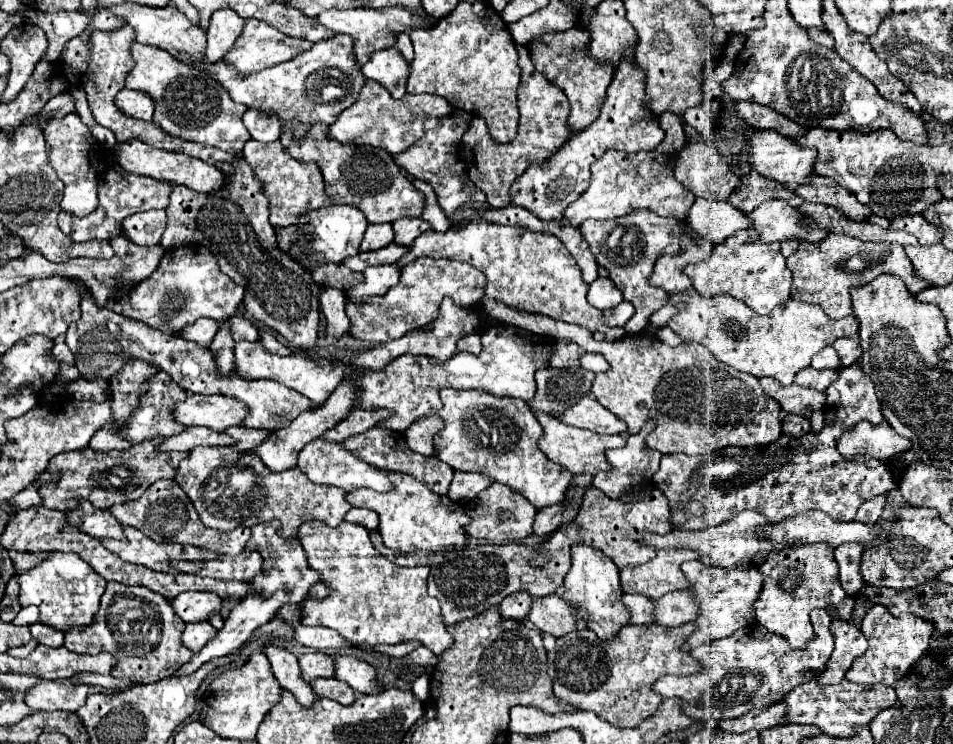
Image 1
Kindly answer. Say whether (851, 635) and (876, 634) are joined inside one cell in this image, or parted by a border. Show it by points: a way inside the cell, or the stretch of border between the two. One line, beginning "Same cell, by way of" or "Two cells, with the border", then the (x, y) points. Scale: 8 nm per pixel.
Two cells, with the border (845, 678), (852, 663), (866, 653), (869, 647), (868, 640), (862, 633), (859, 625)

